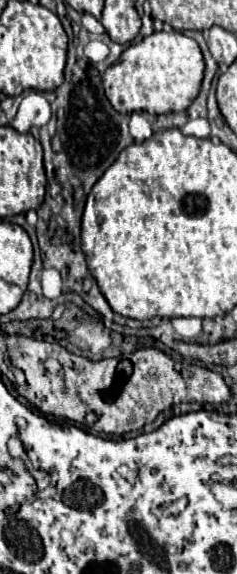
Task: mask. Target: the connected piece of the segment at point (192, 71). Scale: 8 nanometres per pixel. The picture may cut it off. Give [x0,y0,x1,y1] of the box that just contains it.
[103,31,203,115]

